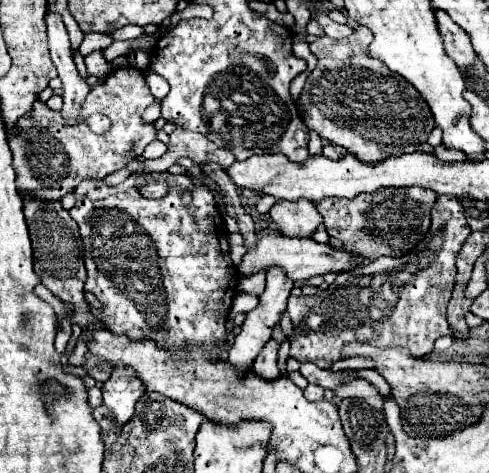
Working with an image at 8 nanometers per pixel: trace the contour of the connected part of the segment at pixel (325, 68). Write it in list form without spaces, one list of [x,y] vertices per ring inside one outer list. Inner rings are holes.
[[[358,25],[354,33],[346,39],[330,39],[328,35],[316,37],[310,43],[310,51],[316,55],[318,65],[314,71],[308,73],[306,85],[300,93],[300,107],[302,107],[302,121],[310,131],[316,131],[322,139],[340,145],[352,151],[358,159],[366,163],[380,161],[388,155],[402,155],[418,151],[422,143],[426,143],[430,131],[434,129],[434,117],[420,97],[420,93],[400,75],[392,73],[384,63],[378,59],[370,59],[366,49],[372,41],[372,33],[368,27]]]

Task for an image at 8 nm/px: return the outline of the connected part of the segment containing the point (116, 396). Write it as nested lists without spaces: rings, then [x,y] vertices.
[[[116,367],[110,375],[110,379],[102,387],[104,393],[104,405],[110,409],[110,413],[116,419],[116,425],[126,425],[130,417],[134,415],[134,405],[142,397],[144,387],[136,379],[136,373],[132,369]]]

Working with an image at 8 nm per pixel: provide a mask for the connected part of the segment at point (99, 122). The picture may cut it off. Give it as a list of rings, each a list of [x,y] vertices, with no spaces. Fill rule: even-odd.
[[[102,114],[91,115],[86,122],[96,134],[104,134],[110,128],[110,120]]]

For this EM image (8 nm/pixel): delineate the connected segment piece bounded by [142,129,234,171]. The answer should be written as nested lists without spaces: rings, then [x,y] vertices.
[[[174,129],[170,133],[168,151],[160,159],[146,161],[142,171],[166,171],[180,157],[190,157],[198,165],[216,163],[222,169],[228,169],[234,163],[234,155],[228,149],[214,145],[204,135],[194,133],[194,131],[186,131],[186,129]]]

